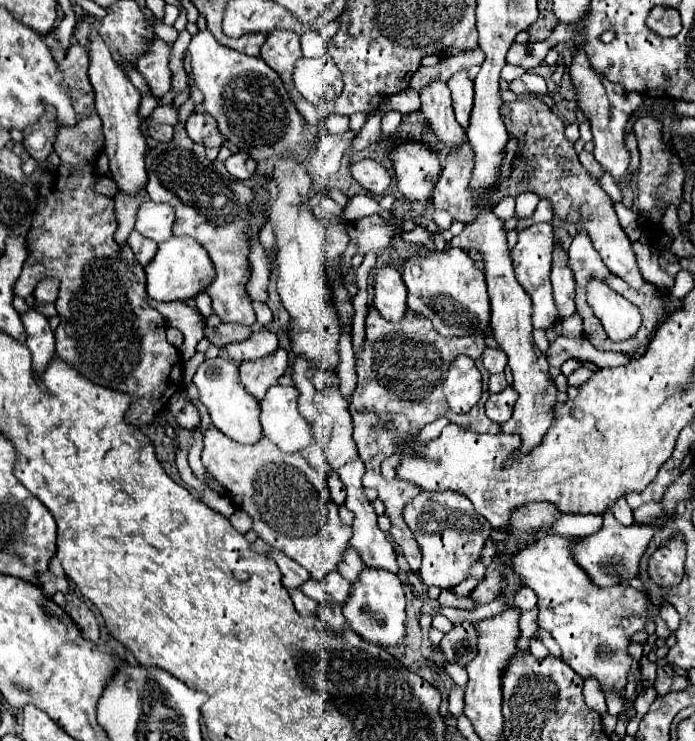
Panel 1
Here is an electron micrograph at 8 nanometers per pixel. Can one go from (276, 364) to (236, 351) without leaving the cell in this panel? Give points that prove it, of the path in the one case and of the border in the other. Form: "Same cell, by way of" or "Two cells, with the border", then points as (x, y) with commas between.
Two cells, with the border (240, 364), (242, 362), (253, 362), (258, 361), (259, 359), (264, 359), (265, 357), (275, 354), (277, 352), (277, 349), (279, 348)

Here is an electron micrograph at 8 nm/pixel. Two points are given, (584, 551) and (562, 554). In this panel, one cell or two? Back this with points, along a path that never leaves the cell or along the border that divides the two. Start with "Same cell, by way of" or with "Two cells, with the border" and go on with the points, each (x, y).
Two cells, with the border (581, 539), (575, 545), (574, 556), (578, 560), (579, 565), (582, 565), (583, 569), (590, 574), (594, 582), (603, 587), (621, 584)

